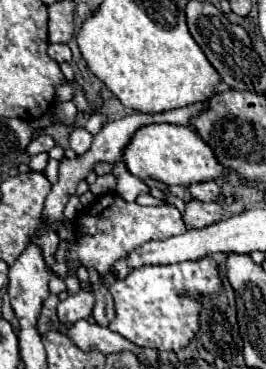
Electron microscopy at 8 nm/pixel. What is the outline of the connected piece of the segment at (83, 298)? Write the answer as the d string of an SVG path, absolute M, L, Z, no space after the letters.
M88 283L88 287L82 287L76 295L68 295L68 299L58 305L58 319L62 323L74 323L80 319L88 319L92 315L94 305L96 305L94 287L92 283Z

